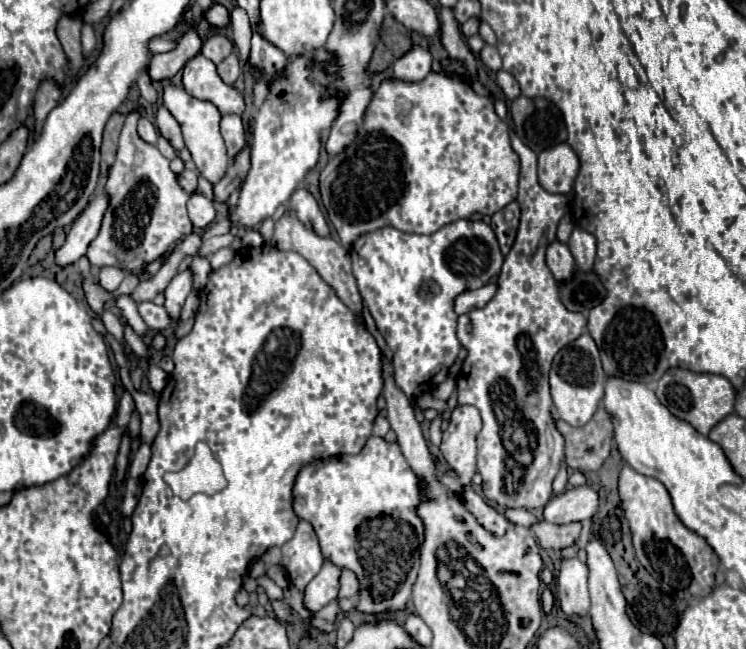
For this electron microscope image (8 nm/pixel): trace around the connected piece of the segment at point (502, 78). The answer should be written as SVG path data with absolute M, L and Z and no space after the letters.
M499 70L499 72L497 72L497 84L499 84L499 88L503 90L503 94L505 94L509 100L515 100L517 96L521 96L521 88L519 88L517 80L515 80L509 72Z

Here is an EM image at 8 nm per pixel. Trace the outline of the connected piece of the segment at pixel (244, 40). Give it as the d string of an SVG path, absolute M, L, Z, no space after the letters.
M235 8L231 12L231 28L233 28L233 42L237 46L241 64L247 64L249 58L249 40L251 40L251 26L249 18L241 8Z

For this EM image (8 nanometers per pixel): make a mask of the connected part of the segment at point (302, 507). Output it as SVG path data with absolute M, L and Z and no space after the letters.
M371 436L367 440L365 448L359 454L355 454L355 456L341 454L341 456L333 456L333 458L325 458L325 460L313 460L313 462L305 464L301 468L301 472L297 474L297 480L295 480L295 486L293 486L293 510L295 510L297 518L307 520L313 526L313 530L315 530L315 534L319 538L319 544L321 544L321 550L323 550L325 560L331 560L333 564L337 564L341 568L349 568L349 570L353 570L357 574L357 578L361 582L361 598L357 600L357 610L361 610L361 612L379 614L379 612L399 610L399 608L405 608L407 600L411 598L411 586L413 586L413 582L417 578L417 570L419 570L419 554L417 552L419 552L419 546L423 544L423 522L419 520L419 516L415 512L417 510L417 504L421 502L421 486L423 484L419 482L419 478L413 474L413 470L405 462L405 458L403 458L397 442L387 444L379 436Z

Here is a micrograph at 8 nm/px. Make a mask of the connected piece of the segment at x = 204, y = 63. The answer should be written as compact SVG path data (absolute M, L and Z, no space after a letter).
M201 54L185 64L181 84L191 96L213 102L225 116L243 116L245 112L243 94L235 86L225 84L221 76L217 76L217 66Z

